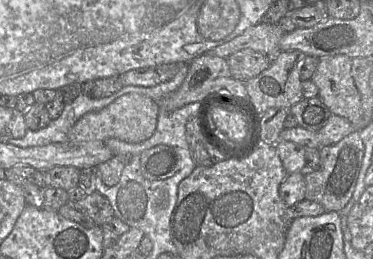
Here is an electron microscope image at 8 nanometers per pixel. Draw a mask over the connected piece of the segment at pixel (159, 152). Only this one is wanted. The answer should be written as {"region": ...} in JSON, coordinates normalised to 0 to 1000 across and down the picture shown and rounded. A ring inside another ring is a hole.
{"region":[[[429,556],[383,583],[373,598],[375,664],[402,699],[461,683],[483,653],[475,583],[442,556]]]}

